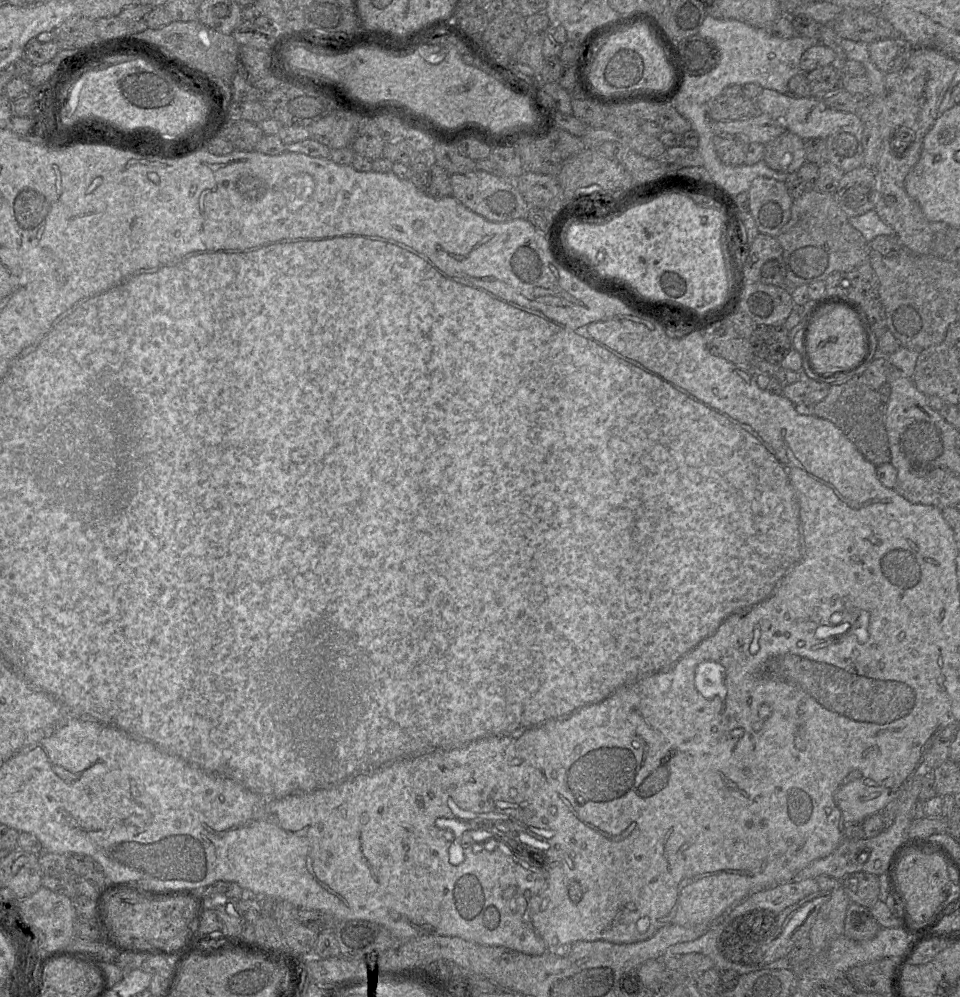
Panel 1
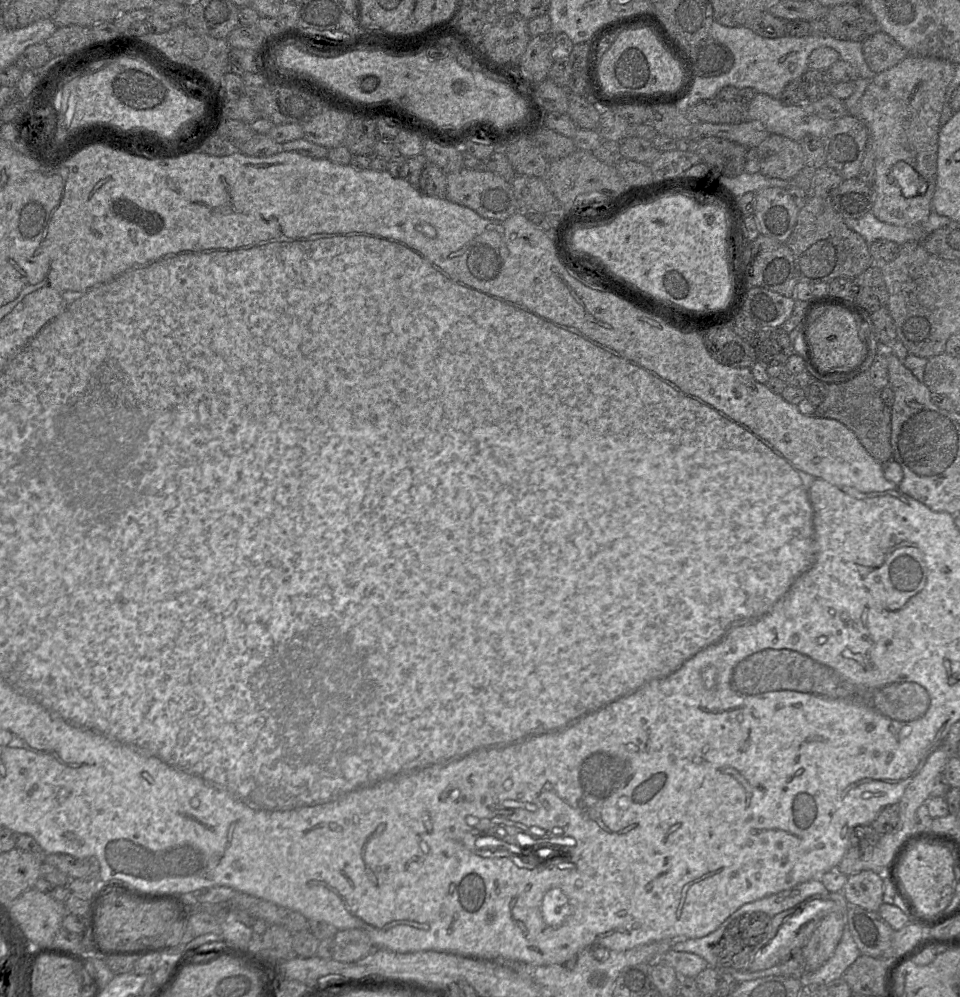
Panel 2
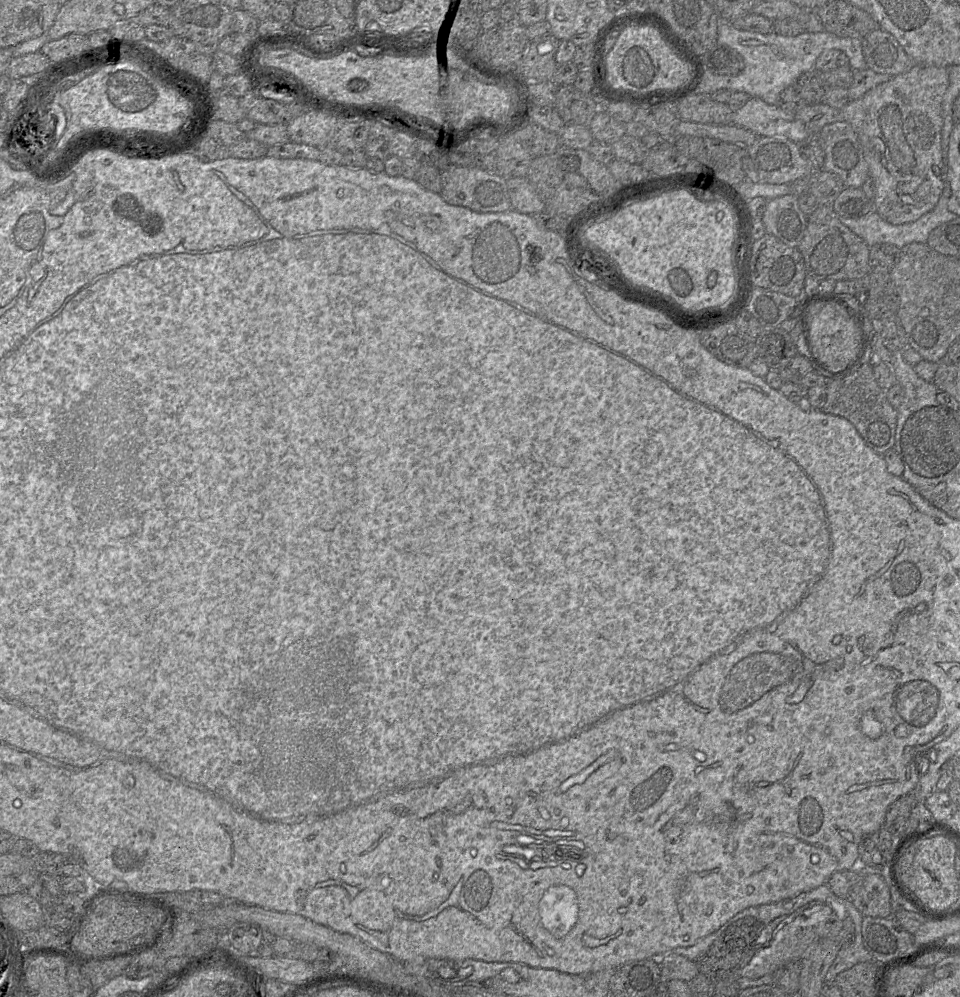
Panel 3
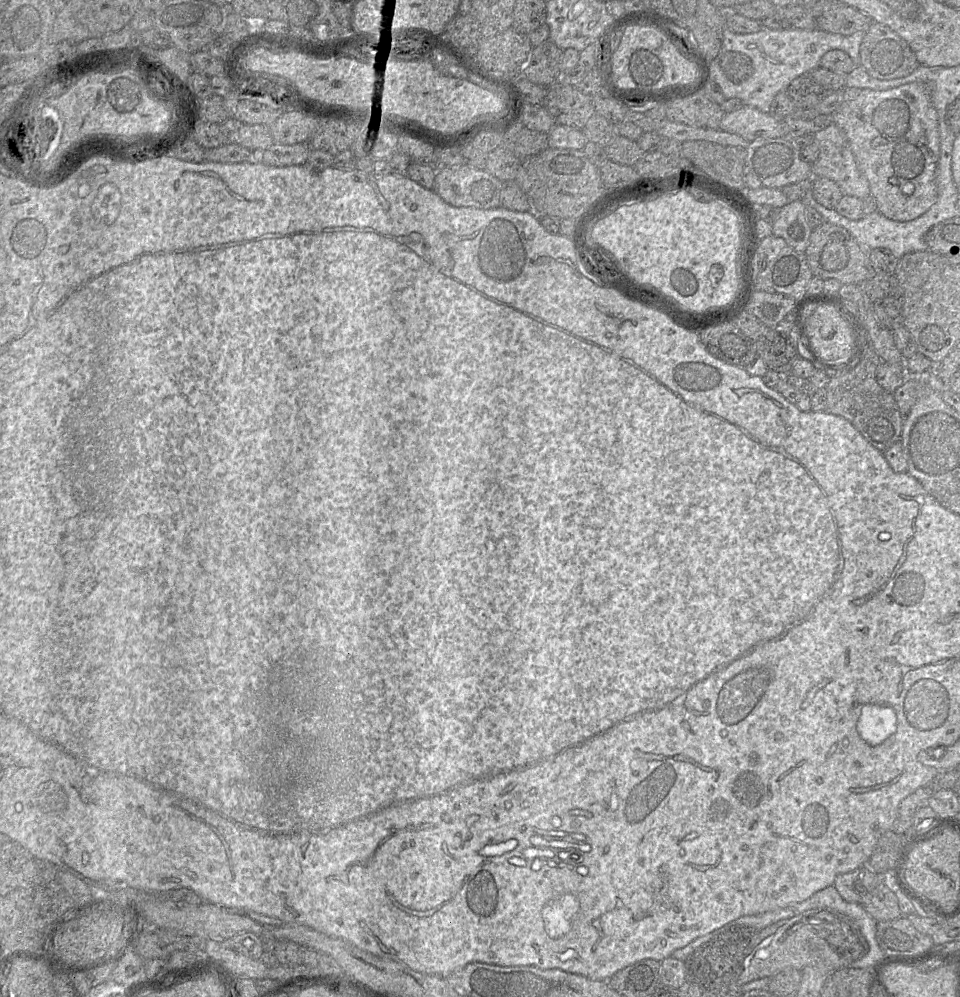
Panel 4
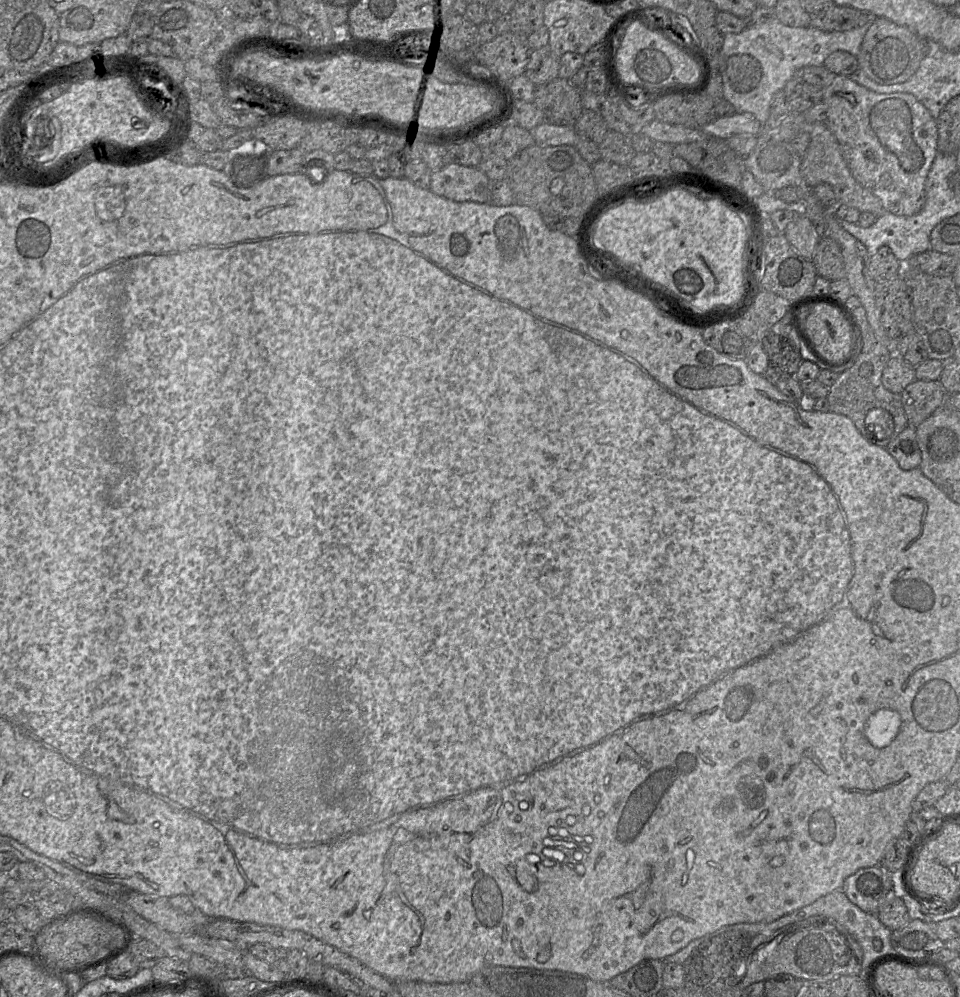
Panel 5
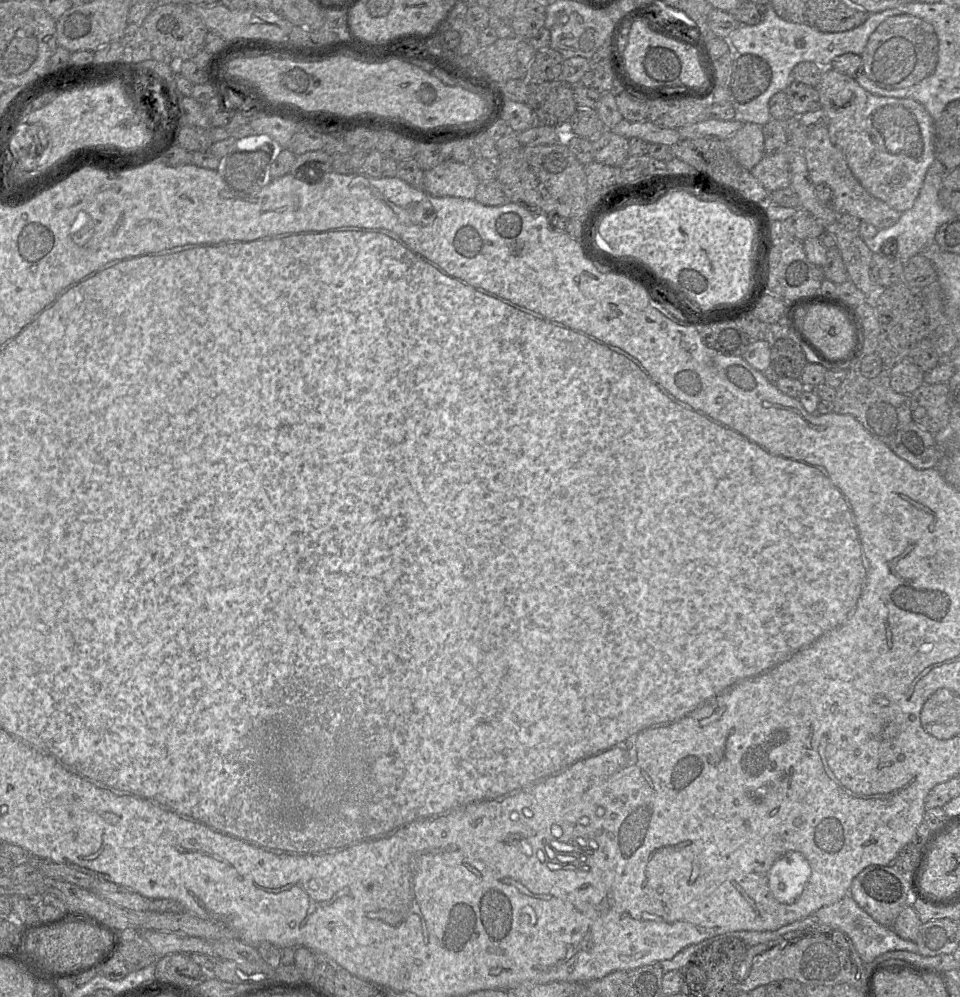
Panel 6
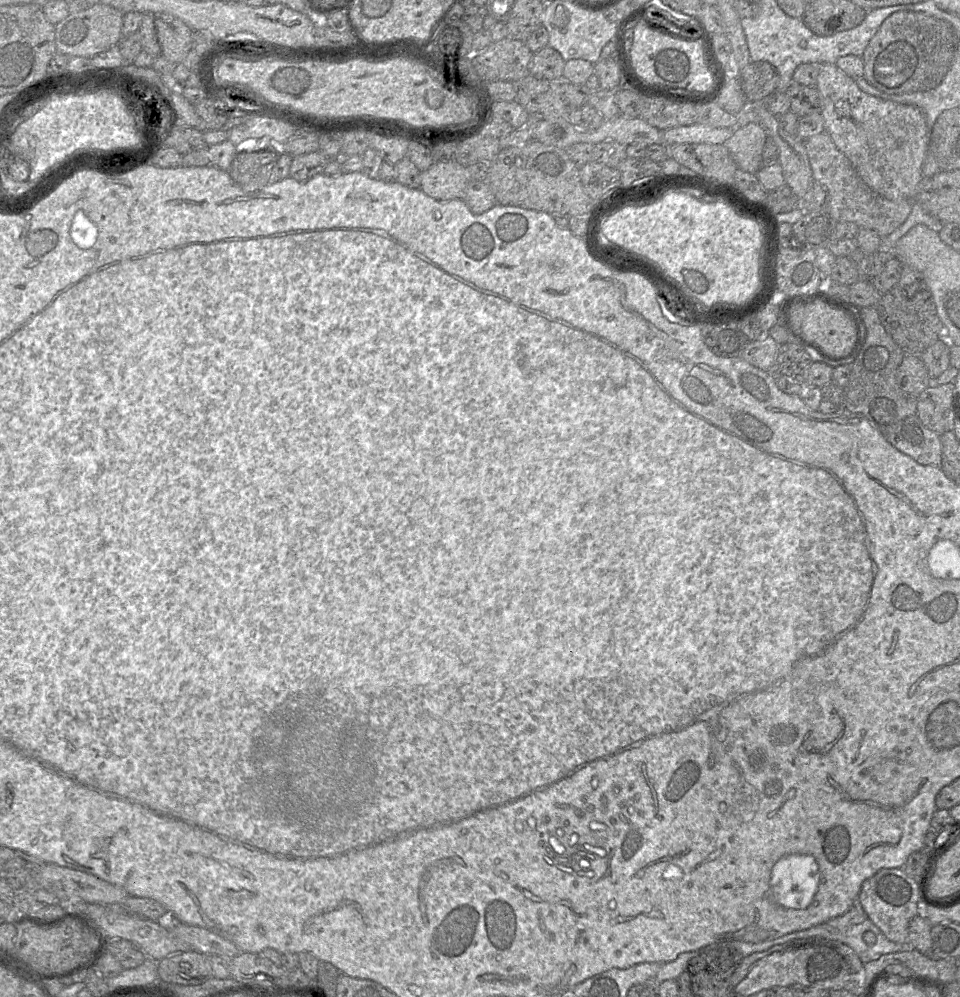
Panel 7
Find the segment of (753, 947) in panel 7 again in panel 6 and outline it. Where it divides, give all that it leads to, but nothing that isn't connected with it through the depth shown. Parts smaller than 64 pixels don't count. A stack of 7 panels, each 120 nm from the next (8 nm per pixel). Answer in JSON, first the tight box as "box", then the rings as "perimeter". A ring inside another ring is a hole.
{"box":[721,895,918,965],"perimeter":[[[846,895],[834,904],[824,906],[807,917],[782,926],[771,931],[733,931],[721,935],[734,936],[743,940],[749,946],[766,943],[775,940],[783,934],[804,928],[826,928],[826,930],[838,930],[845,933],[852,941],[858,955],[865,965],[871,965],[874,960],[888,951],[907,950],[918,952],[918,946],[914,941],[900,938],[892,927],[886,927],[875,921],[868,915],[850,896]]]}

